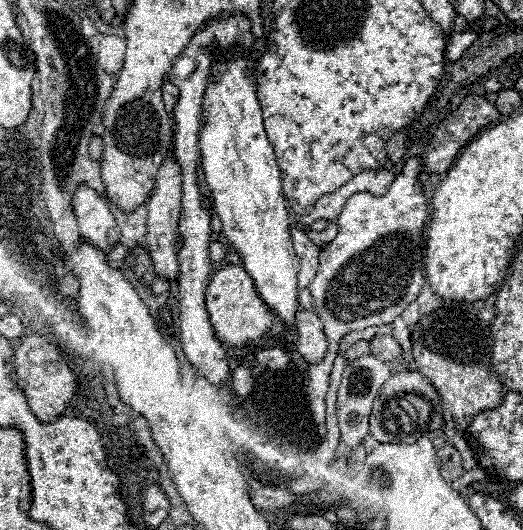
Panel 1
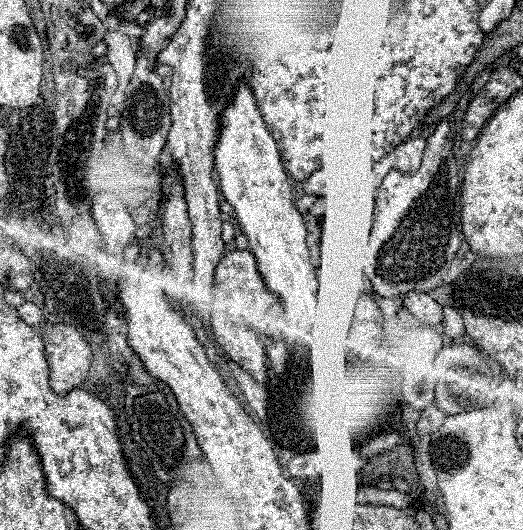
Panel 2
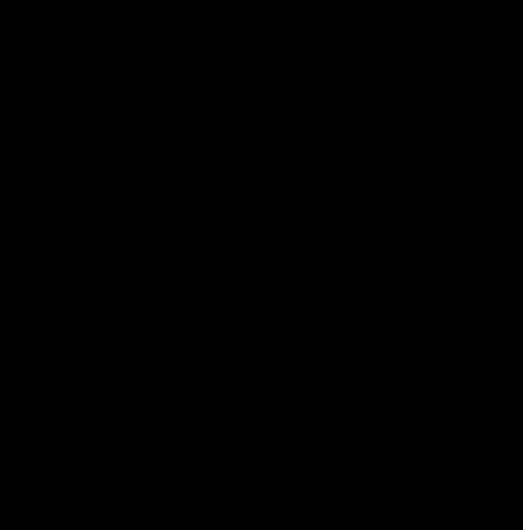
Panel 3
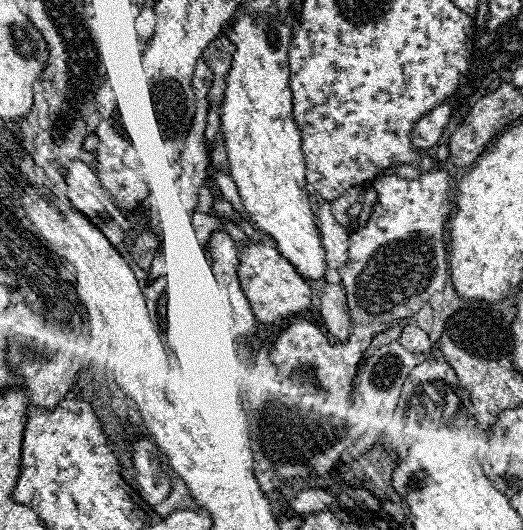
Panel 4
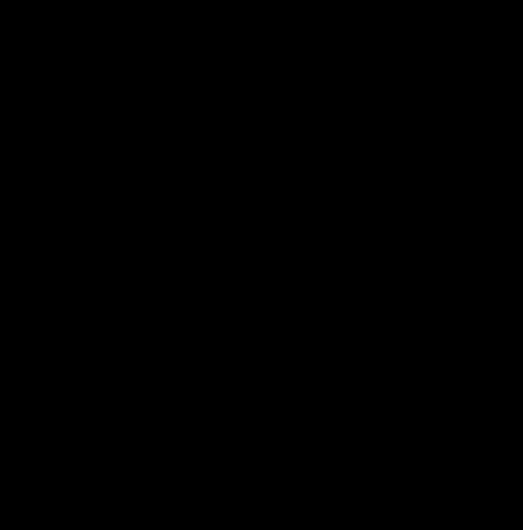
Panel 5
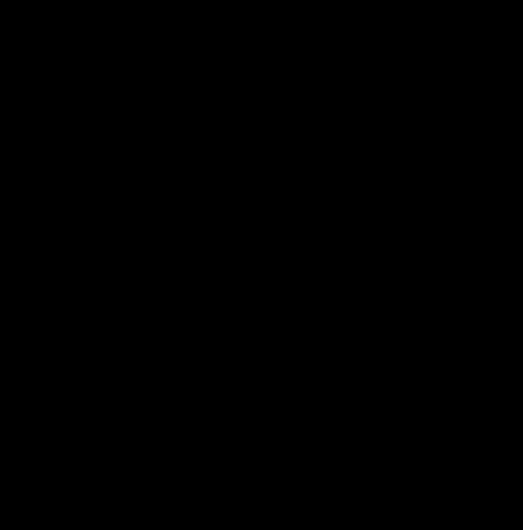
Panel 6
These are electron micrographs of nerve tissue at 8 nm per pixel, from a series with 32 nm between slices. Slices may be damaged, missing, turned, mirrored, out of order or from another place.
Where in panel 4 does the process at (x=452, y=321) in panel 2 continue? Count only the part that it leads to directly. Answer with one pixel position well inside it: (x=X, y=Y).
(x=424, y=318)

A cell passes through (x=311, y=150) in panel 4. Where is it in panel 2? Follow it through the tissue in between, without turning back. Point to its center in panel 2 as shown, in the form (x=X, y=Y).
(x=392, y=33)

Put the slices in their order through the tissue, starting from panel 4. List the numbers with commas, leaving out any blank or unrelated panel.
4, 1, 2

